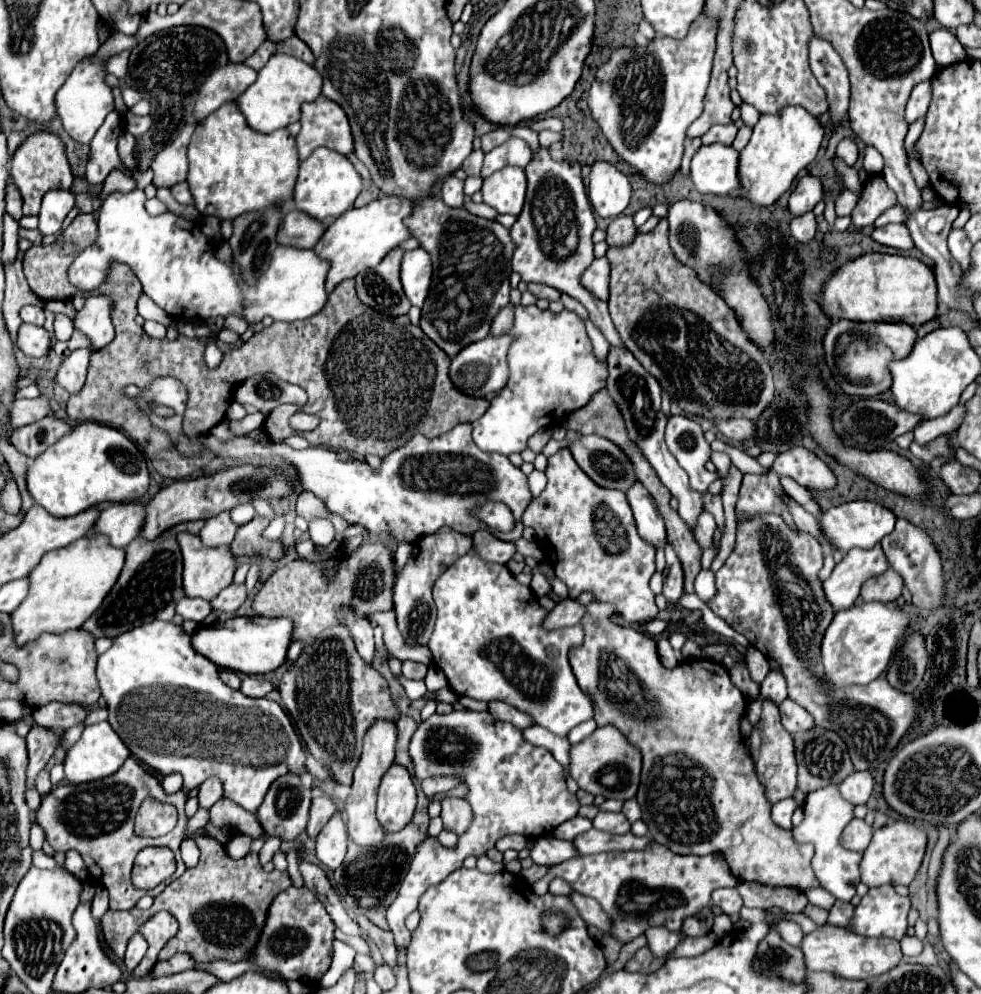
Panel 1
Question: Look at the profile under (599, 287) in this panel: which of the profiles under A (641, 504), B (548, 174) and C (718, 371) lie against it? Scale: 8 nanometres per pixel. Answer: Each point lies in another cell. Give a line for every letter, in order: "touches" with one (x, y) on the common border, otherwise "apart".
A: apart
B: touches (586, 288)
C: touches (609, 278)

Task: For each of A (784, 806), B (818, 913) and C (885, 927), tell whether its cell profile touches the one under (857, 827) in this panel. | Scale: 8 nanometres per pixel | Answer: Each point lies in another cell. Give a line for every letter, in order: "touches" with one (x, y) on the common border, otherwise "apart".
A: apart
B: apart
C: apart

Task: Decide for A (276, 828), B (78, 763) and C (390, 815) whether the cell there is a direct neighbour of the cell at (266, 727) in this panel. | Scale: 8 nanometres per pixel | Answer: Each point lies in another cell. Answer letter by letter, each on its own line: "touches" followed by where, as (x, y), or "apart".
A: touches (270, 786)
B: touches (120, 738)
C: apart

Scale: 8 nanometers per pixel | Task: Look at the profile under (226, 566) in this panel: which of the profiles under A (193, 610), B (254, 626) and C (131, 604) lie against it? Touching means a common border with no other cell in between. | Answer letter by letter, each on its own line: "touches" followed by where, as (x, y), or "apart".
A: touches (197, 597)
B: apart
C: touches (181, 557)

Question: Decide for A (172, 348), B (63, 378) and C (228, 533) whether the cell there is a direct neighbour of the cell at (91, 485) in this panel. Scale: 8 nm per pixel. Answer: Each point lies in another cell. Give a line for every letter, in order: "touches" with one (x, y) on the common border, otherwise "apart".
A: touches (116, 429)
B: apart
C: apart

